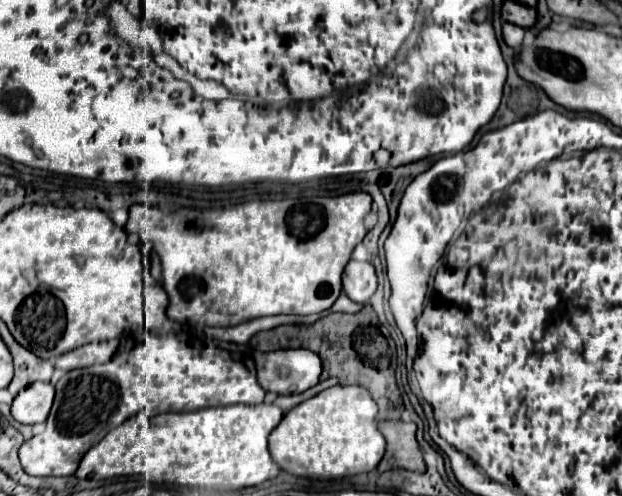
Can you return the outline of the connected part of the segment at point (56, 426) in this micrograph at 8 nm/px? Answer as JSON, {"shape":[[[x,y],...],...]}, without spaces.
{"shape":[[[181,332],[179,334],[179,340],[175,340],[175,336],[157,336],[157,334],[143,334],[139,338],[125,338],[117,350],[117,354],[105,362],[105,364],[95,364],[95,366],[89,366],[89,368],[79,368],[79,370],[71,370],[67,374],[61,376],[61,380],[57,382],[57,394],[55,394],[55,402],[53,402],[53,408],[51,408],[51,414],[47,418],[47,428],[45,432],[33,436],[31,440],[23,442],[23,446],[19,448],[19,460],[21,460],[21,466],[27,474],[31,476],[73,476],[81,458],[85,456],[85,452],[89,448],[93,448],[99,440],[103,440],[103,436],[117,428],[119,424],[123,424],[127,418],[135,416],[137,412],[146,411],[151,416],[155,416],[166,412],[189,412],[199,410],[199,408],[207,408],[207,406],[229,406],[229,404],[259,404],[263,402],[265,398],[265,390],[259,386],[257,382],[257,370],[255,370],[255,362],[247,356],[247,358],[235,358],[231,352],[227,350],[221,350],[221,348],[215,348],[215,346],[207,346],[203,340],[199,340],[197,336],[191,336],[191,334],[185,334]]]}

